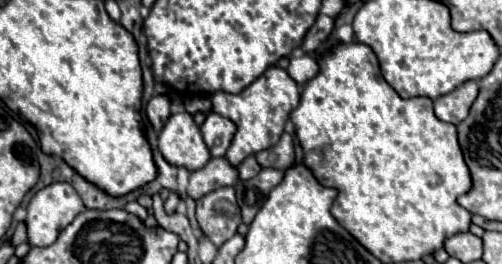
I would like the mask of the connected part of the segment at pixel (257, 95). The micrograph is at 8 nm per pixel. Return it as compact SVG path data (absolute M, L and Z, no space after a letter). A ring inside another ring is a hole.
M268 68L258 80L254 80L244 92L240 94L226 94L226 92L216 92L212 96L212 110L220 116L230 118L236 124L236 132L232 138L232 144L226 152L226 160L238 168L238 164L248 158L254 156L262 150L272 148L282 132L284 126L288 122L288 112L292 112L292 108L296 108L296 104L300 102L300 90L298 84L288 76L286 70L282 68Z

